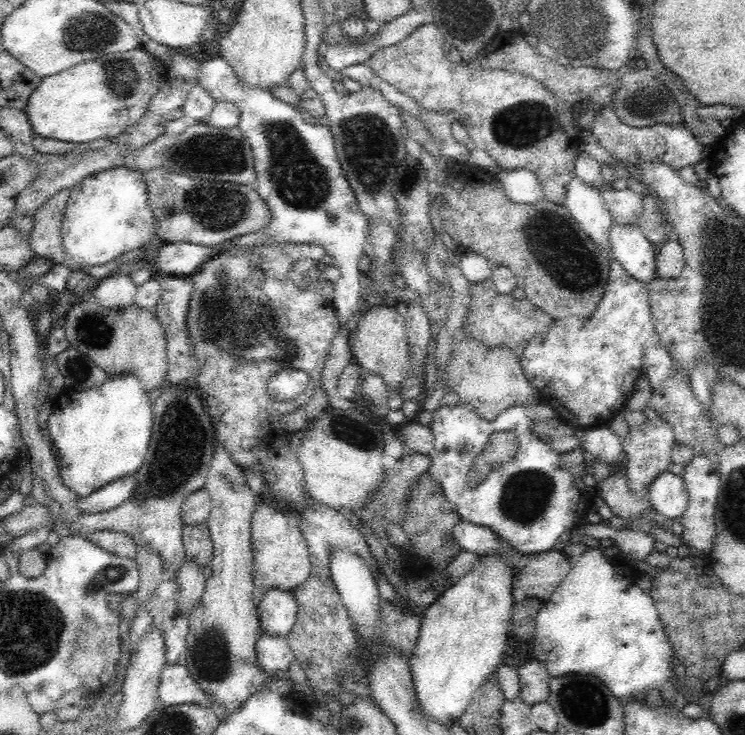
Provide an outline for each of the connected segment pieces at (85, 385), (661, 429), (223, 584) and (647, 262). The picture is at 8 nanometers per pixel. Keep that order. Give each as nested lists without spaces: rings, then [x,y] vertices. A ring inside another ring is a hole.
[[[78,354],[73,359],[59,360],[59,371],[65,378],[65,384],[74,388],[74,392],[82,392],[100,386],[109,376],[88,356]]]
[[[658,417],[656,422],[647,421],[647,423],[639,429],[630,429],[628,436],[622,439],[623,452],[625,461],[623,463],[626,469],[626,478],[628,486],[636,497],[640,499],[646,498],[650,485],[654,479],[663,472],[668,471],[668,466],[672,464],[672,449],[674,440],[674,431],[672,425],[668,421]]]
[[[219,442],[211,458],[204,487],[211,498],[211,511],[206,523],[214,544],[214,554],[209,563],[212,576],[207,579],[201,602],[198,602],[188,615],[188,636],[183,653],[186,655],[186,668],[194,681],[213,698],[219,708],[230,711],[242,706],[248,697],[262,690],[264,684],[272,679],[266,671],[262,671],[260,663],[256,661],[255,644],[263,635],[263,630],[256,604],[252,599],[254,564],[250,520],[258,500],[248,488],[243,468],[234,463],[230,453]]]
[[[612,223],[610,232],[611,256],[636,280],[652,281],[657,276],[656,250],[641,228]]]

